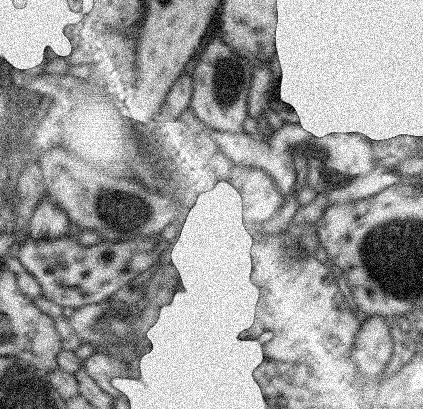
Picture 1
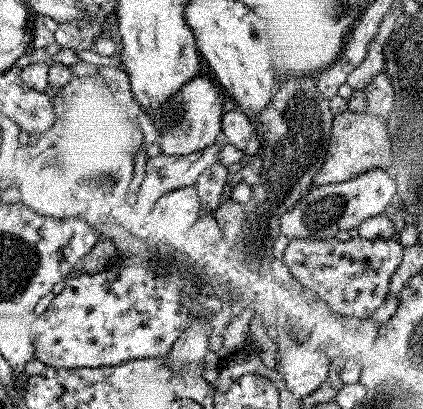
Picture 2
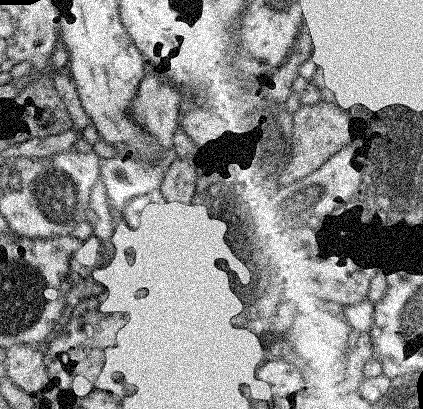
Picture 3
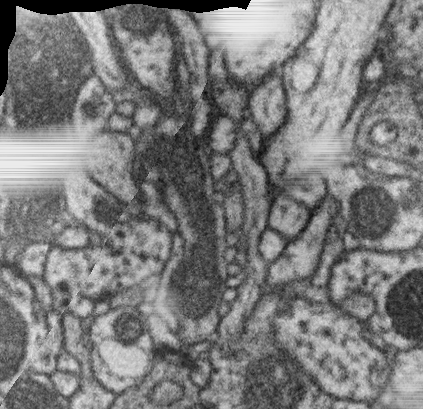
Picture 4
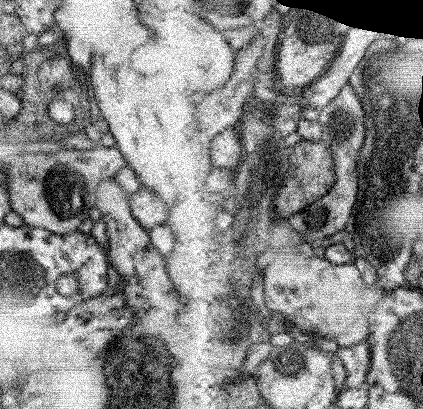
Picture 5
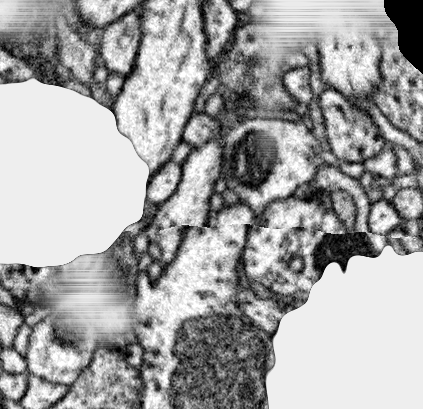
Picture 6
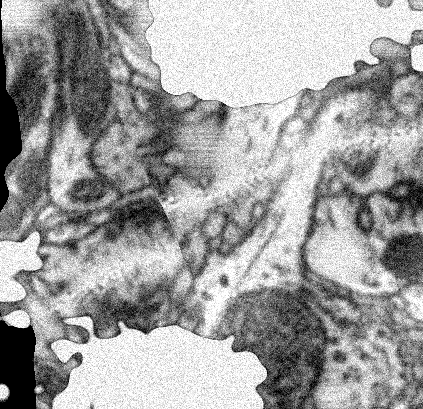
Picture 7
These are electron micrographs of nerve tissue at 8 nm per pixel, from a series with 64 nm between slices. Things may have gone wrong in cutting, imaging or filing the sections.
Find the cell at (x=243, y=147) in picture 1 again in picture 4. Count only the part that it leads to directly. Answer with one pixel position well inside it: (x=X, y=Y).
(x=309, y=190)

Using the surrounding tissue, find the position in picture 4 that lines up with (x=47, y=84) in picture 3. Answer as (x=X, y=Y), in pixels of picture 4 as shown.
(x=387, y=100)

